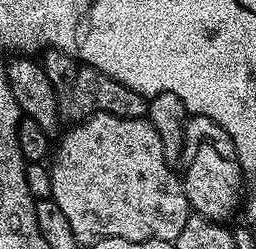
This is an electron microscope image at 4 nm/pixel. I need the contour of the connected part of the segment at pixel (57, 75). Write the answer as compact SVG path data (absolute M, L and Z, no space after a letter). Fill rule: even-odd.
M48 50L41 62L45 77L49 77L55 90L60 120L67 122L68 119L68 124L74 125L82 123L90 115L112 115L122 119L142 119L146 116L148 96L113 81L113 77L85 65L80 59L69 57L64 51Z

